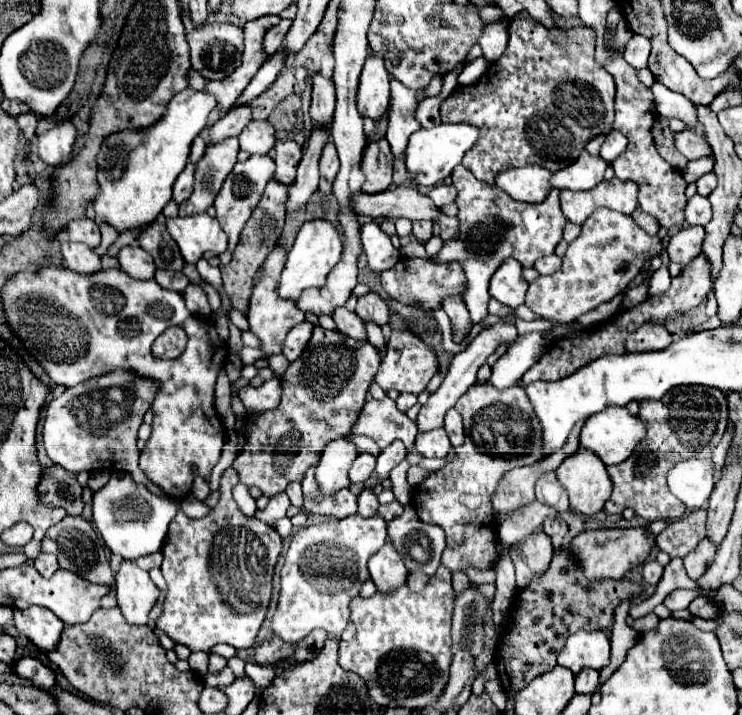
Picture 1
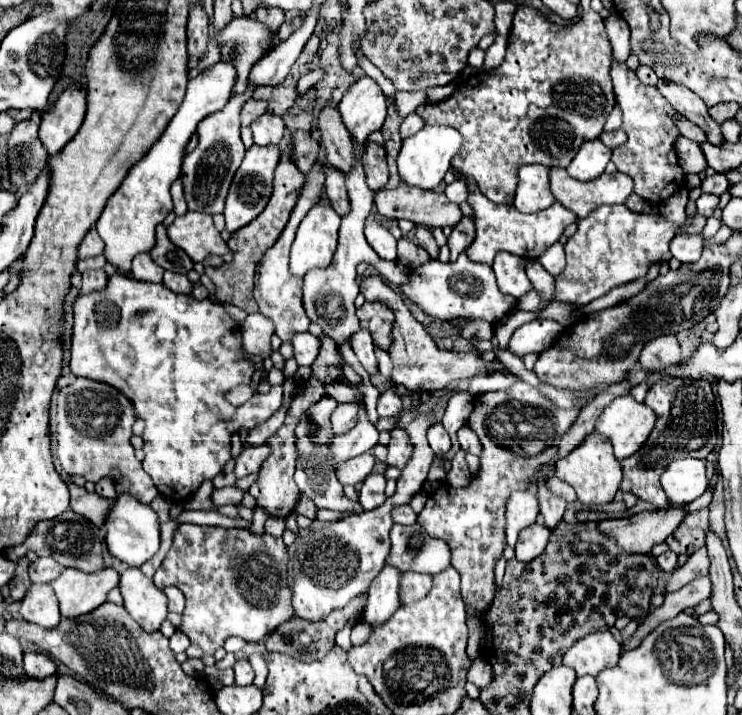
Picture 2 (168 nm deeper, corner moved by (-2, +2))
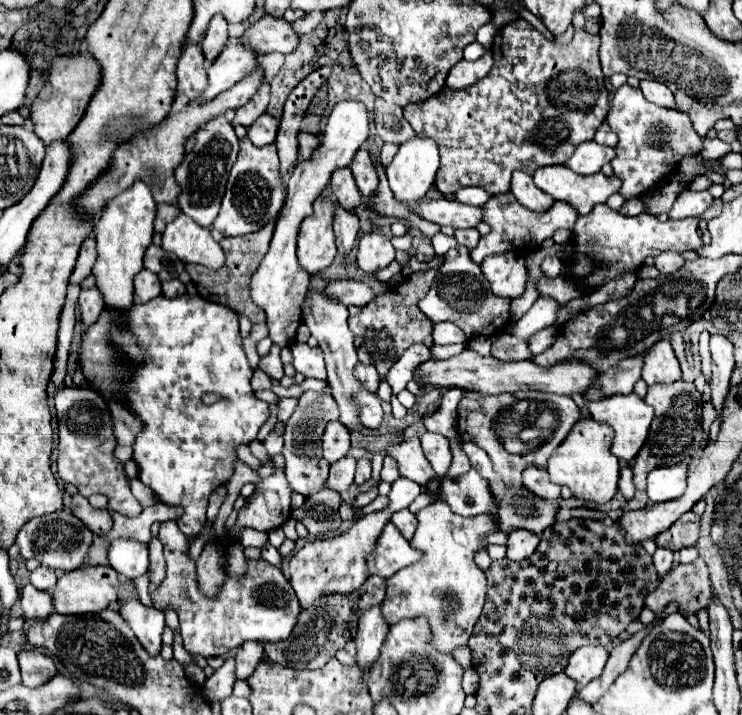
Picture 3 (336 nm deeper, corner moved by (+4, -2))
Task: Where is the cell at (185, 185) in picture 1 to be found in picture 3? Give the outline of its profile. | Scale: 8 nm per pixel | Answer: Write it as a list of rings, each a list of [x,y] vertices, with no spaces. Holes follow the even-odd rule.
[[[160,204],[156,210],[156,218],[154,218],[154,230],[156,232],[164,232],[164,226],[168,222],[172,222],[172,218],[176,218],[178,214],[178,206],[176,204]]]

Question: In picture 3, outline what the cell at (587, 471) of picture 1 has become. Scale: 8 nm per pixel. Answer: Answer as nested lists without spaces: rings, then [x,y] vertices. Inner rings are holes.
[[[582,418],[574,424],[574,430],[564,438],[564,442],[552,452],[552,458],[548,460],[548,474],[550,480],[568,486],[572,494],[584,502],[590,504],[606,504],[612,500],[618,488],[618,476],[620,476],[620,462],[610,452],[612,444],[612,428],[604,426],[604,422],[596,422],[594,418],[588,418],[584,422]]]

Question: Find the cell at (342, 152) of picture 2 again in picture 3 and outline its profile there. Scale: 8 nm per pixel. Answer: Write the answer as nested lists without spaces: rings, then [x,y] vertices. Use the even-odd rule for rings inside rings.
[[[350,168],[336,170],[330,180],[330,188],[332,188],[332,194],[336,196],[336,200],[340,202],[340,206],[344,206],[344,210],[356,212],[362,206],[362,196],[352,178]]]

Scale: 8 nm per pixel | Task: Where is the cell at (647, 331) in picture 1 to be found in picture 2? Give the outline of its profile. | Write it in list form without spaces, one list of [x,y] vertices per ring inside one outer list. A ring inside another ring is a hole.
[[[666,334],[666,336],[658,336],[654,340],[650,340],[640,354],[640,366],[646,370],[666,370],[672,364],[682,362],[682,354],[680,354],[680,344],[676,340],[674,334]]]

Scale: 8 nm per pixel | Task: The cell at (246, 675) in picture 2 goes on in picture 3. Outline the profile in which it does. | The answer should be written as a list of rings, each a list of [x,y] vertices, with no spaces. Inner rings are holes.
[[[244,642],[236,652],[236,676],[240,680],[246,680],[256,670],[260,660],[264,660],[264,644]]]

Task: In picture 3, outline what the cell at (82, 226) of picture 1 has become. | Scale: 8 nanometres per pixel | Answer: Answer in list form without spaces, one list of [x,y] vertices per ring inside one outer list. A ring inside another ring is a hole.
[[[94,230],[88,234],[88,238],[82,242],[82,248],[80,248],[80,256],[78,256],[78,262],[76,262],[76,268],[70,276],[70,284],[80,284],[86,276],[90,276],[92,272],[92,266],[96,262],[96,242],[94,242]]]

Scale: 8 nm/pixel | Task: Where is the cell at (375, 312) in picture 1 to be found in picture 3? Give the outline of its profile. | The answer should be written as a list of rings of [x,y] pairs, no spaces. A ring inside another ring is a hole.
[[[428,268],[424,272],[416,272],[410,274],[404,280],[410,280],[410,300],[406,296],[402,296],[398,290],[386,292],[382,296],[376,296],[368,306],[362,308],[362,312],[358,316],[352,316],[350,322],[350,330],[354,332],[354,344],[356,344],[356,352],[358,358],[362,362],[372,364],[380,376],[384,376],[392,364],[404,354],[406,348],[410,348],[412,344],[426,344],[432,346],[432,322],[428,318],[424,318],[424,314],[418,308],[420,298],[424,298],[424,294],[428,294],[430,284],[436,276],[438,268]]]

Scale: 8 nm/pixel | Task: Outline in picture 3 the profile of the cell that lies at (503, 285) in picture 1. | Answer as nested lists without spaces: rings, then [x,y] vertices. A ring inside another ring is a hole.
[[[492,254],[482,262],[482,272],[496,296],[518,298],[524,292],[528,272],[522,254]]]

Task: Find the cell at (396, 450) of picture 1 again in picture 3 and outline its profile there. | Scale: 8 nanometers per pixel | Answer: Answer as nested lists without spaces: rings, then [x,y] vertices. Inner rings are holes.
[[[416,436],[390,446],[388,454],[398,460],[400,474],[420,486],[428,486],[428,482],[432,482],[436,478],[436,472],[432,470],[432,466],[428,466],[428,460],[426,460],[420,440]]]

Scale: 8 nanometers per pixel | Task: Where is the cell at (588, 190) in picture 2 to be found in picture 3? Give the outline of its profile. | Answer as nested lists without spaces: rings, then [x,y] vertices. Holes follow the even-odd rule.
[[[566,164],[536,170],[534,184],[554,200],[570,202],[580,216],[588,214],[596,204],[606,202],[608,196],[620,190],[620,180],[616,176],[604,176],[602,172],[580,176],[568,170]]]

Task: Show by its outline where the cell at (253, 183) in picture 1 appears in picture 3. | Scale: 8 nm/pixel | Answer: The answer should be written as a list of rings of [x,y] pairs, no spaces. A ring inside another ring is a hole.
[[[246,136],[240,138],[238,160],[230,170],[226,194],[222,198],[222,208],[212,226],[218,232],[222,232],[222,236],[244,236],[276,220],[286,200],[286,184],[280,182],[278,170],[280,170],[280,162],[278,162],[276,146],[256,148]]]

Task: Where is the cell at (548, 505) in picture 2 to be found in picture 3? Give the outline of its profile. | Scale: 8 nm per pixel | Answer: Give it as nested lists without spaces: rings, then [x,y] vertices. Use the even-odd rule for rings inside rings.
[[[526,468],[524,470],[524,486],[530,488],[536,496],[548,498],[548,500],[560,500],[560,486],[550,482],[548,472],[544,468]]]

